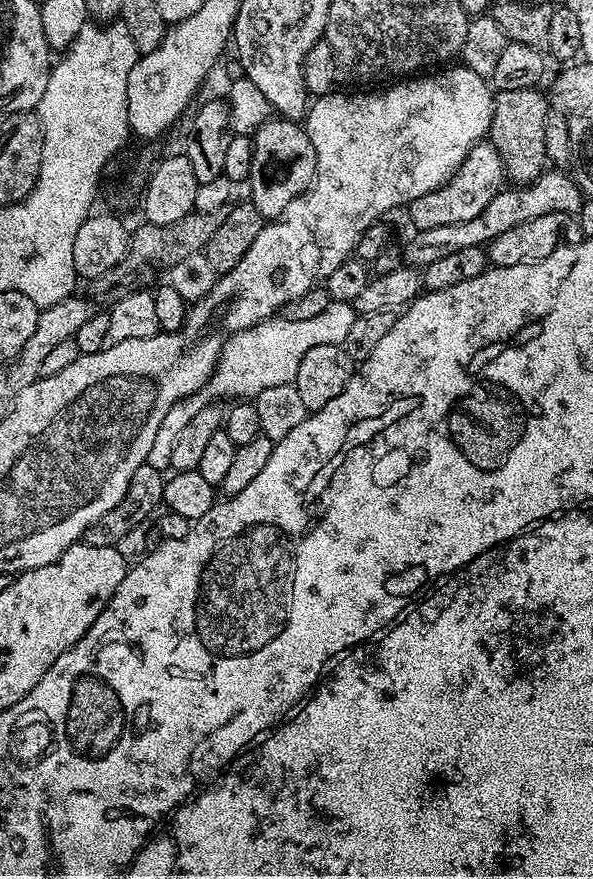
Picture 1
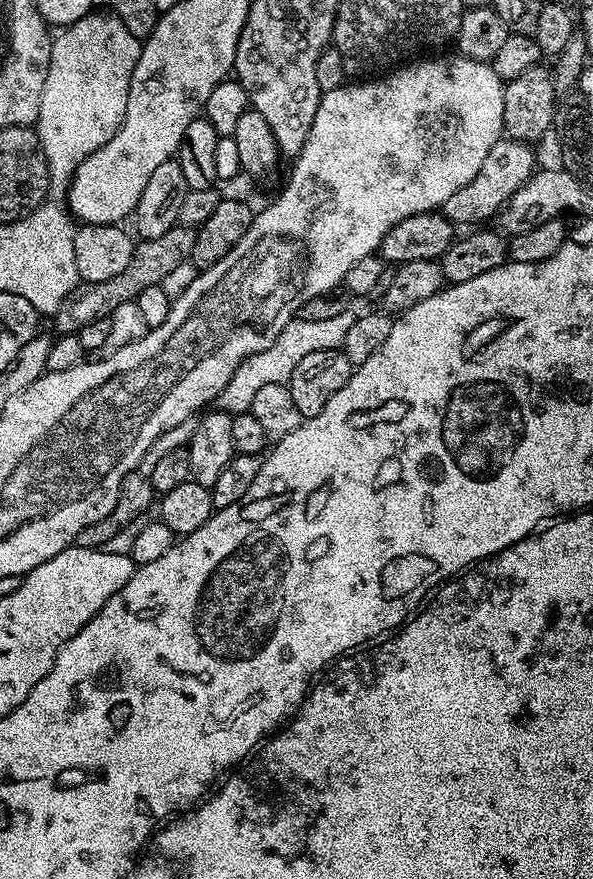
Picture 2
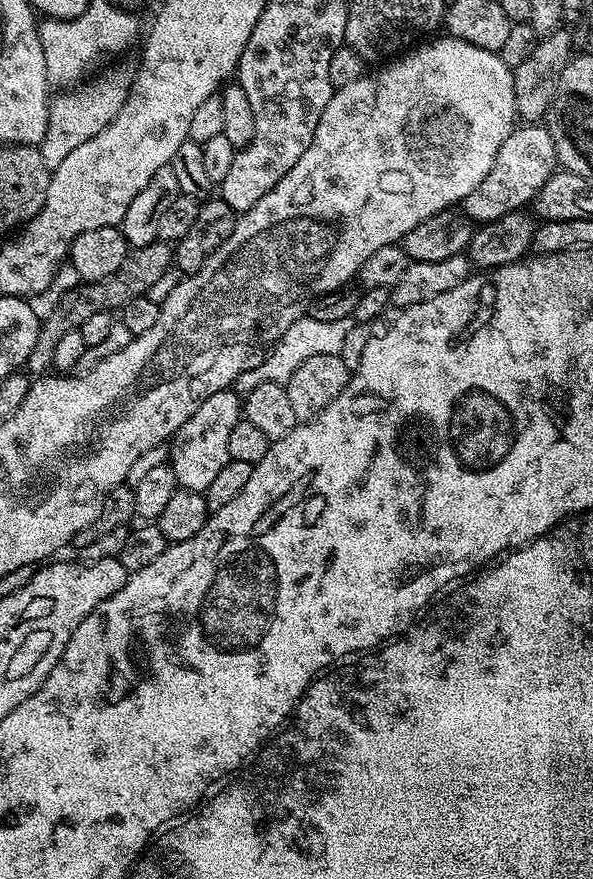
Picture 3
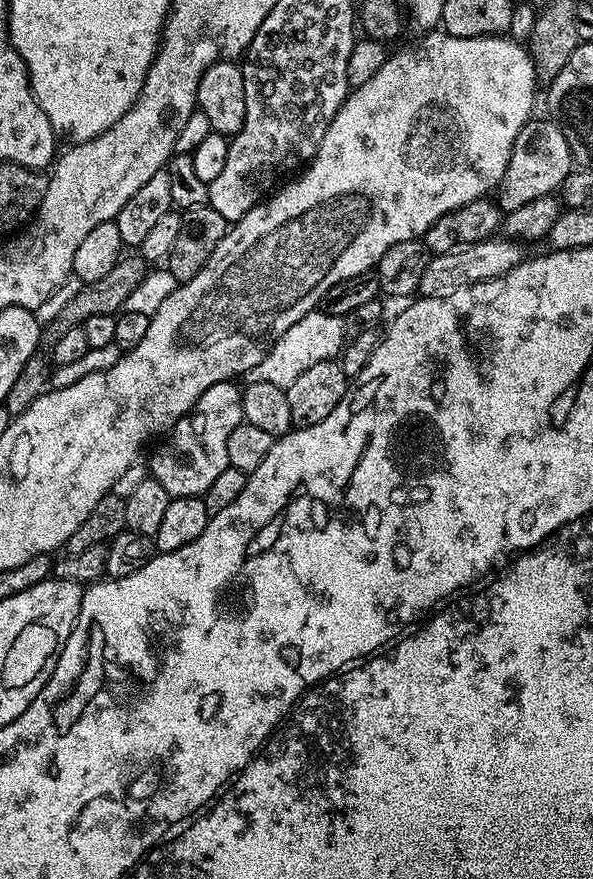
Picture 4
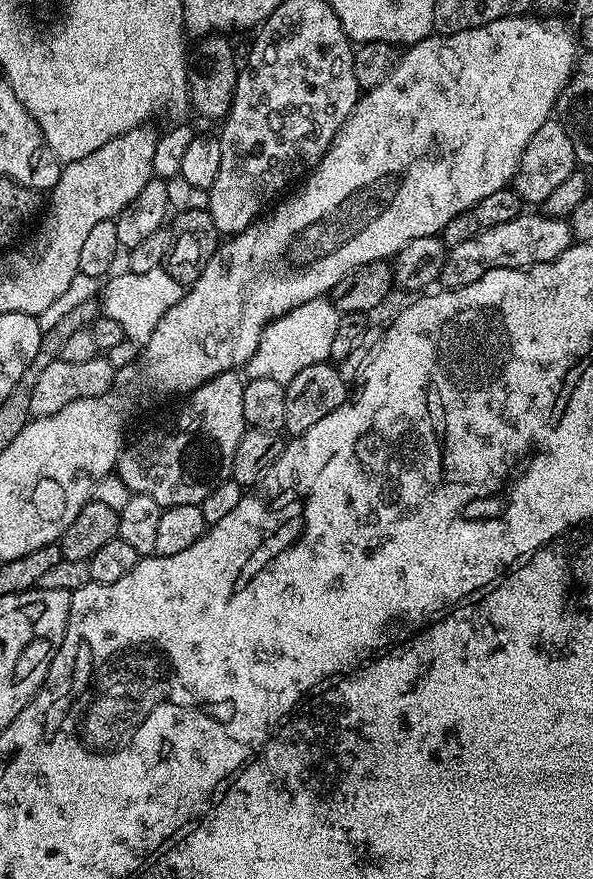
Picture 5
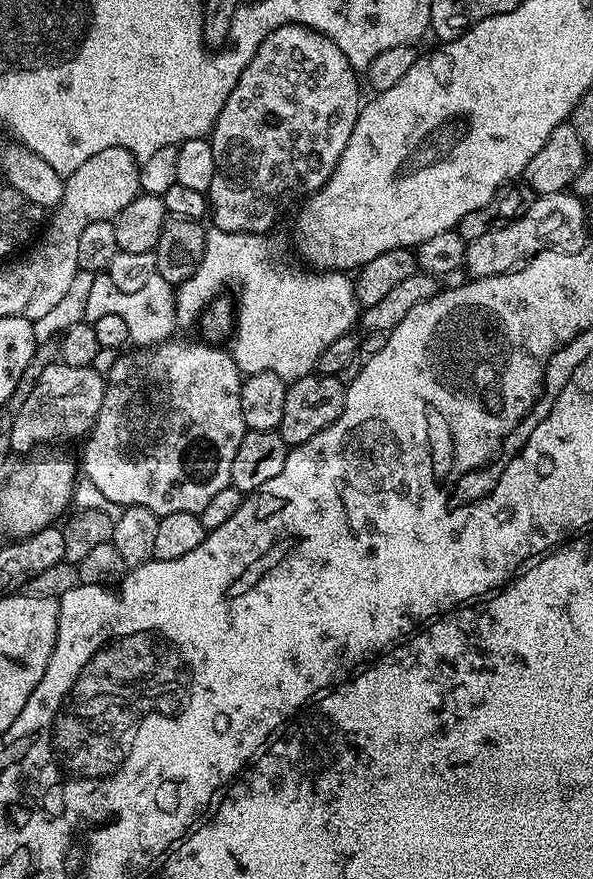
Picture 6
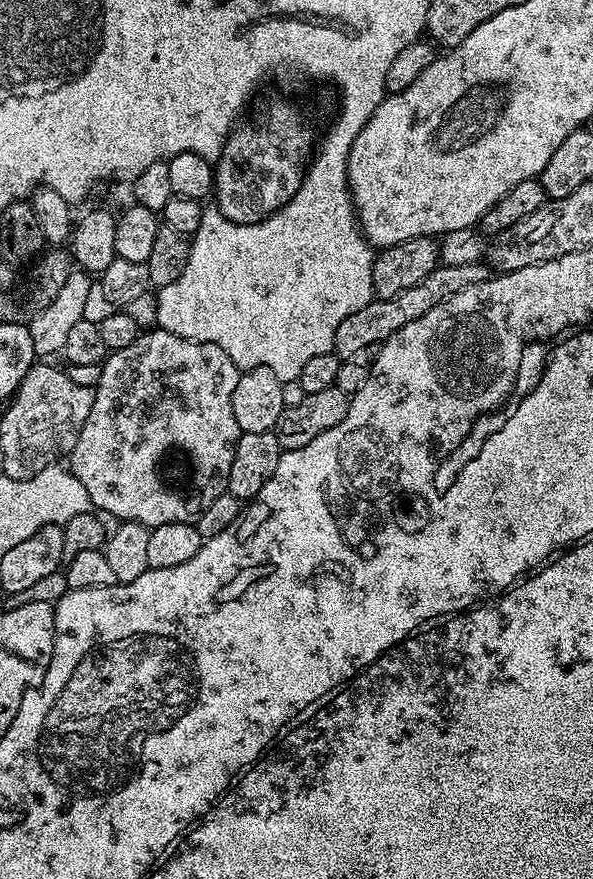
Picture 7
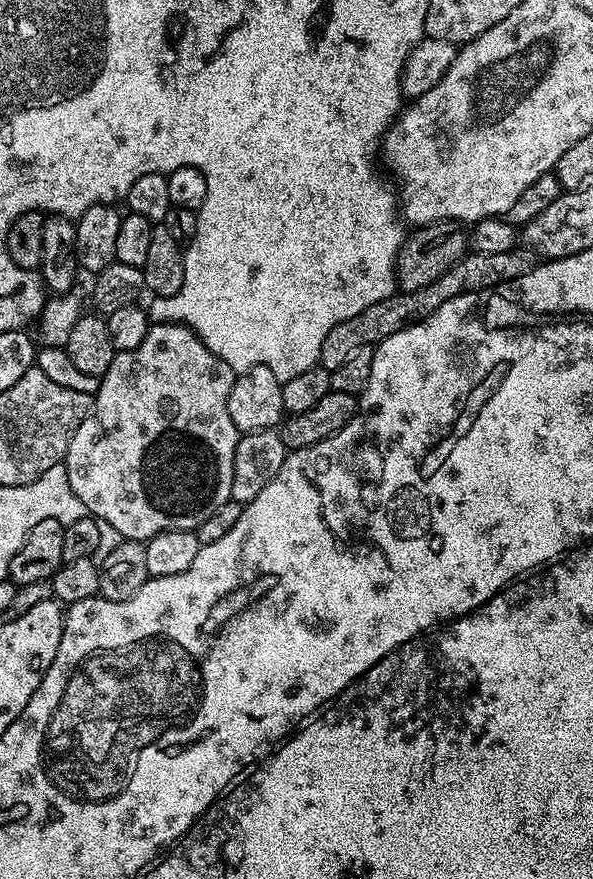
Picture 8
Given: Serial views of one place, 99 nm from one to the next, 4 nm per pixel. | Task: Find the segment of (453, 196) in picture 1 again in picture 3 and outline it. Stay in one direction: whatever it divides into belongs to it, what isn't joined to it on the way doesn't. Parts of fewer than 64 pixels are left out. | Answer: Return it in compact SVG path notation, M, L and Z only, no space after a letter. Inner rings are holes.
M536 122L513 127L506 142L498 146L498 158L494 158L490 174L486 174L486 178L482 178L482 182L478 182L470 194L466 194L462 211L477 225L489 224L492 220L501 220L506 214L521 211L535 201L538 190L542 190L557 168L554 138L550 138L547 127Z

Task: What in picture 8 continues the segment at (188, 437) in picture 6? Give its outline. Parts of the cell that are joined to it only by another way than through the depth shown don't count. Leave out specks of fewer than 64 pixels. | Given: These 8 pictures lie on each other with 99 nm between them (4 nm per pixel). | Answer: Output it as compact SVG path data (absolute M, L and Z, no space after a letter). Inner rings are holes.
M152 324L146 338L142 338L142 346L138 346L135 350L117 352L106 374L100 377L100 388L92 397L92 409L88 411L86 419L73 430L70 446L62 461L70 478L70 488L74 490L74 494L78 494L78 498L82 498L88 515L97 520L110 522L110 526L114 526L114 530L118 530L118 534L123 539L147 542L154 534L162 534L166 530L193 531L202 522L206 522L206 518L210 518L210 514L214 514L218 506L232 499L234 450L242 435L230 419L228 409L233 379L232 368L226 366L226 362L222 362L222 358L218 358L218 354L209 350L200 337L184 324Z

